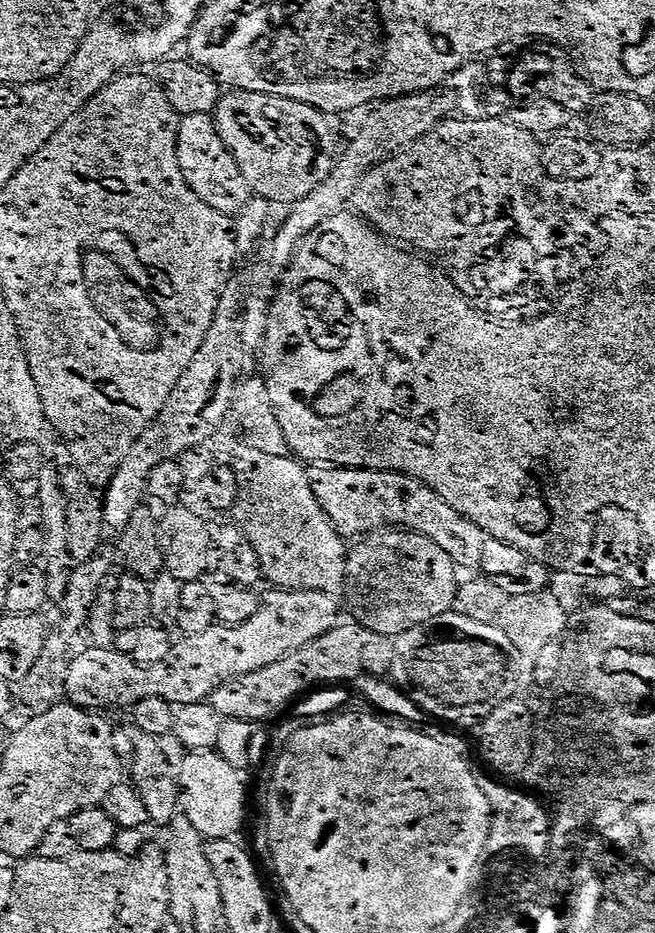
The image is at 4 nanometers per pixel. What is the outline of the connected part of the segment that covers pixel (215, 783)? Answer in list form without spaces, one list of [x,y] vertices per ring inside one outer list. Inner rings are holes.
[[[192,750],[187,753],[188,757],[185,758],[181,764],[178,764],[178,767],[175,769],[176,774],[176,784],[179,788],[178,791],[178,808],[182,813],[184,812],[184,816],[188,819],[188,824],[193,828],[196,832],[201,832],[204,835],[203,839],[205,841],[210,840],[231,840],[233,838],[239,837],[240,827],[244,824],[244,784],[240,781],[242,778],[241,773],[236,771],[234,766],[230,766],[228,762],[226,762],[225,758],[222,758],[219,753],[215,750]]]

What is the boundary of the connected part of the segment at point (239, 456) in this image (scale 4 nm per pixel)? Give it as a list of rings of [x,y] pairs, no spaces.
[[[237,443],[237,448],[232,448],[228,452],[230,459],[230,467],[236,472],[236,476],[239,480],[239,492],[237,494],[236,503],[231,509],[231,515],[234,517],[236,524],[239,525],[241,531],[244,532],[246,539],[249,542],[249,546],[253,547],[257,552],[258,562],[260,563],[260,570],[265,581],[269,580],[272,586],[275,586],[280,590],[303,590],[306,588],[315,588],[317,590],[323,589],[324,585],[324,567],[328,564],[328,547],[332,544],[332,536],[334,537],[334,529],[331,524],[328,523],[328,517],[325,516],[324,511],[318,506],[318,502],[312,497],[312,489],[307,483],[305,483],[306,476],[300,473],[301,465],[297,463],[291,455],[275,457],[272,454],[264,454],[260,450],[254,450],[246,443]]]

